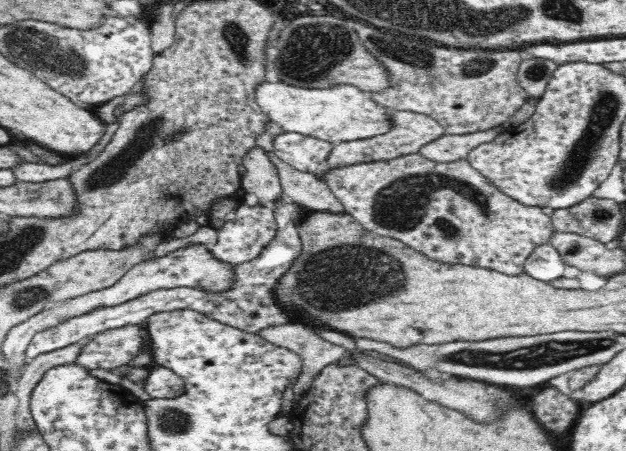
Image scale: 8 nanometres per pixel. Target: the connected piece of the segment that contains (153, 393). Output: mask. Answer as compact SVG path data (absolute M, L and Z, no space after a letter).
M158 364L146 369L138 376L138 382L150 394L151 398L177 397L185 391L182 378L172 370Z

